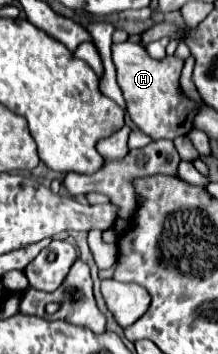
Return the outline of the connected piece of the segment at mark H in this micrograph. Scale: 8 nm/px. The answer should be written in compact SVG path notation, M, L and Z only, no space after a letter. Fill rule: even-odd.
M123 41L113 45L113 63L117 67L117 83L127 101L127 111L133 123L147 133L151 139L177 139L193 131L191 113L199 113L199 105L181 91L181 69L183 59L175 55L167 55L163 59L151 59L145 47L139 43Z

